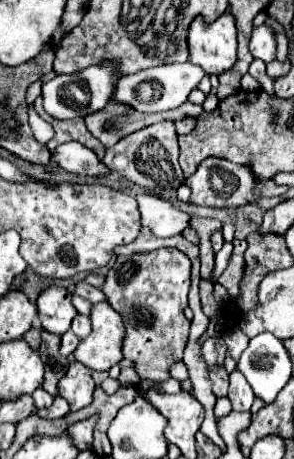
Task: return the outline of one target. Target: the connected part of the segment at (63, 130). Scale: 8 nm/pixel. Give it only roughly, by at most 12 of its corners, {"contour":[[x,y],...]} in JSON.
{"contour":[[83,119],[49,121],[55,137],[47,143],[55,151],[61,143],[77,141],[93,149],[103,161],[105,147],[85,127]]}

